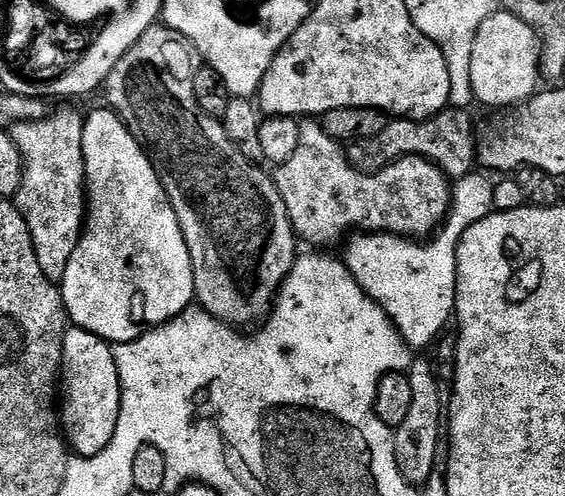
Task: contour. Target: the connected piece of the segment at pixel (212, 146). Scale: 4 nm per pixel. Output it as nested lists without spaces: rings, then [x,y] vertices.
[[[157,23],[148,29],[142,35],[142,39],[138,39],[138,43],[134,43],[134,47],[130,47],[130,51],[126,51],[126,55],[122,55],[122,59],[118,59],[118,63],[114,67],[114,71],[110,71],[107,81],[102,86],[102,94],[106,100],[107,108],[116,114],[118,120],[127,127],[131,137],[139,143],[141,149],[148,154],[148,159],[152,166],[156,169],[156,175],[160,178],[160,186],[164,188],[164,194],[168,196],[168,201],[172,205],[174,215],[178,219],[178,223],[184,230],[184,243],[188,248],[190,264],[194,273],[194,298],[195,304],[203,309],[205,313],[209,313],[215,321],[221,321],[222,324],[229,327],[241,327],[240,325],[255,326],[261,319],[267,318],[272,302],[276,296],[277,290],[280,289],[281,283],[288,277],[292,265],[296,262],[298,250],[296,250],[296,237],[292,234],[292,229],[288,225],[276,225],[276,217],[272,214],[272,209],[268,206],[266,198],[260,194],[260,189],[252,181],[247,181],[234,166],[228,162],[226,154],[220,150],[218,142],[212,138],[212,133],[203,125],[201,114],[198,112],[197,103],[193,94],[190,92],[190,85],[187,80],[185,82],[176,74],[176,65],[172,60],[175,57],[184,57],[190,53],[189,46],[185,44],[179,36],[173,34],[172,30],[163,24]]]

